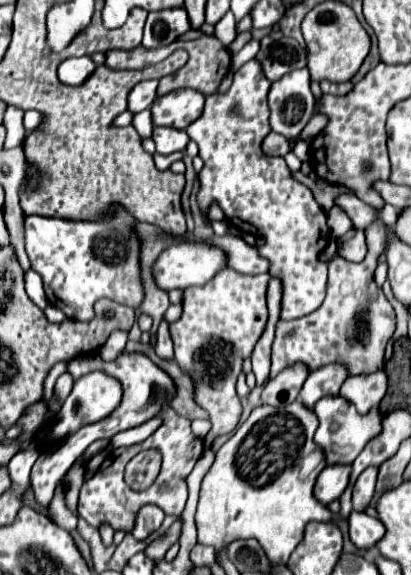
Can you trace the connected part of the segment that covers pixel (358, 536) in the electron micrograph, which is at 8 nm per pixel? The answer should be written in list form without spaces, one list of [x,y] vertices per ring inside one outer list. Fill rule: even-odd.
[[[352,511],[348,521],[350,521],[350,539],[358,549],[372,547],[384,537],[384,525],[380,519]]]

